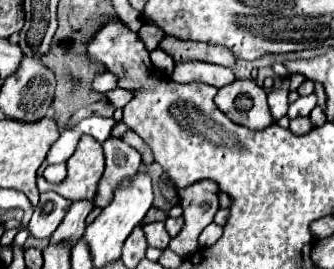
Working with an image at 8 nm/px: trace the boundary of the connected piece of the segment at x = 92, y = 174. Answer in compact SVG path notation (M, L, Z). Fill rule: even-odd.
M81 136L75 154L67 160L67 178L63 184L51 184L41 176L37 177L37 187L40 193L55 190L71 202L91 200L99 176L103 176L103 148L95 138Z

